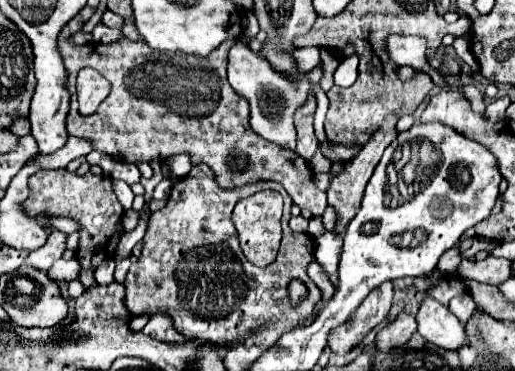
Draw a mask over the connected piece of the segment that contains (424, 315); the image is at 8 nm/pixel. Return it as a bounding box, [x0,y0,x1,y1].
[416,299,468,351]

